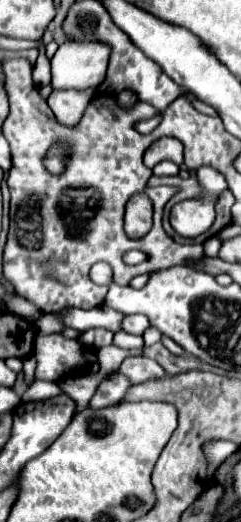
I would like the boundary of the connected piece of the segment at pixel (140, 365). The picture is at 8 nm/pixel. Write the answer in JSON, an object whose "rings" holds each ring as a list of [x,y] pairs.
{"rings":[[[146,356],[126,358],[122,362],[122,366],[118,368],[118,372],[122,372],[132,384],[142,384],[142,382],[148,382],[148,380],[160,380],[160,378],[168,376],[156,360],[146,358]]]}

